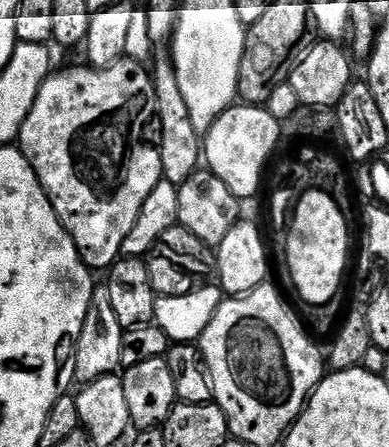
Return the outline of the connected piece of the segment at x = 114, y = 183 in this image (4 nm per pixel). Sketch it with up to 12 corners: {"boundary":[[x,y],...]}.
{"boundary":[[137,59],[47,74],[16,143],[87,267],[163,182]]}

